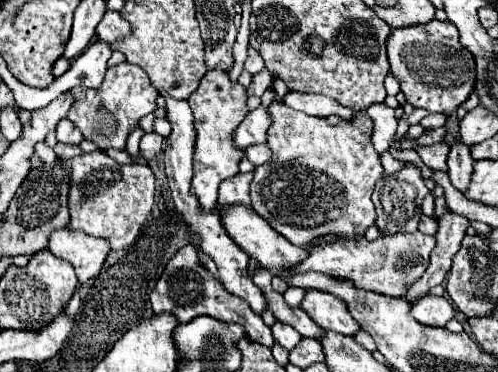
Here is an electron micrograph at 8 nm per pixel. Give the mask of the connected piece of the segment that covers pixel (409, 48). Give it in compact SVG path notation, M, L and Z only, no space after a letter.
M433 19L425 25L391 31L387 37L387 57L405 99L413 107L429 109L429 113L453 113L473 89L475 61L471 53L461 47L459 31L449 21Z

